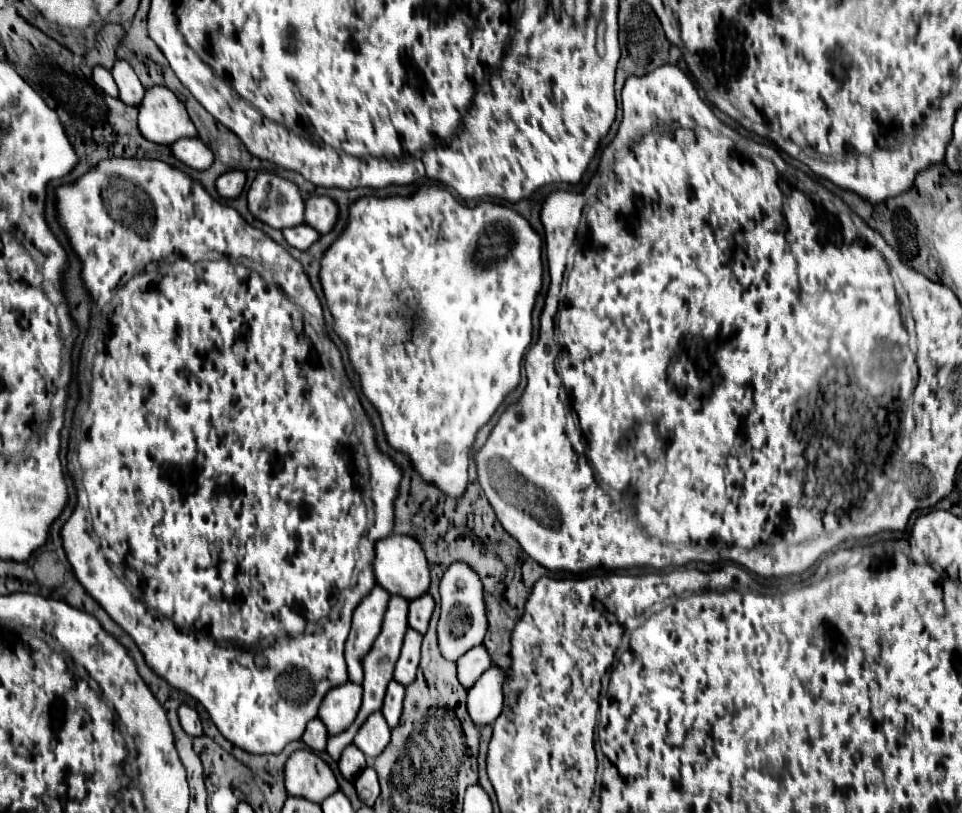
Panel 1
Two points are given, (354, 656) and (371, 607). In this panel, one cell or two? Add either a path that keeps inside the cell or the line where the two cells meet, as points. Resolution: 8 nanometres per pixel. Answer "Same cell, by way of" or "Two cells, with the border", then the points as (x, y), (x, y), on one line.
Same cell, by way of (369, 630)

